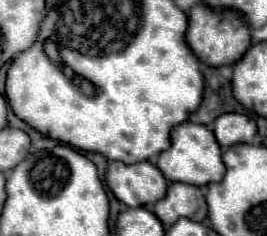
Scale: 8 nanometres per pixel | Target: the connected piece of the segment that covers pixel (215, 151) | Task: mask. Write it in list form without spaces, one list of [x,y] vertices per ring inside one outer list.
[[[182,123],[172,129],[172,147],[160,153],[158,169],[164,173],[168,181],[182,181],[188,185],[208,185],[212,181],[222,181],[224,165],[222,151],[218,141],[214,141],[214,133],[206,125],[198,123]]]

